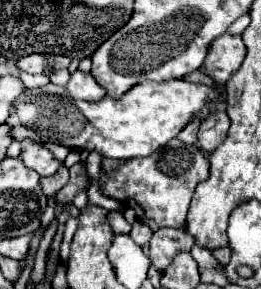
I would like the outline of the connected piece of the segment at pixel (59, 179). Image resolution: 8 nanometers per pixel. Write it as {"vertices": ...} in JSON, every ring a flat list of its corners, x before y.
{"vertices":[[61,165,59,173,41,179,41,189,47,197,53,197,53,195,57,195,59,189,63,189,67,185,67,181,69,181,69,169,65,165]]}

